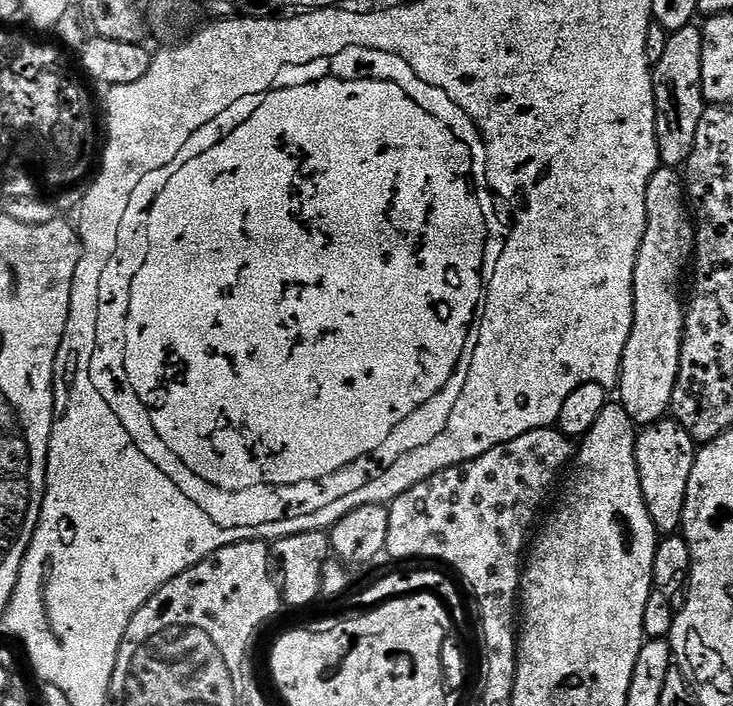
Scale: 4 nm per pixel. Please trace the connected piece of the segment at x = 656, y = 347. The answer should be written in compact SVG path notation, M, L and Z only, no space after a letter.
M663 166L656 169L656 173L650 178L650 186L646 186L646 234L642 238L642 246L638 250L638 258L634 266L634 322L630 330L630 338L626 342L626 350L620 355L620 374L618 384L620 383L620 396L618 402L626 410L626 414L630 414L633 424L643 426L645 424L653 424L659 420L665 419L669 415L672 406L672 391L676 385L678 376L678 366L680 365L680 342L684 332L684 314L686 311L685 301L680 300L680 279L684 276L684 267L689 267L690 261L694 256L696 246L696 230L694 227L693 217L690 215L690 204L686 199L686 189L684 186L683 175L675 168L665 168Z

